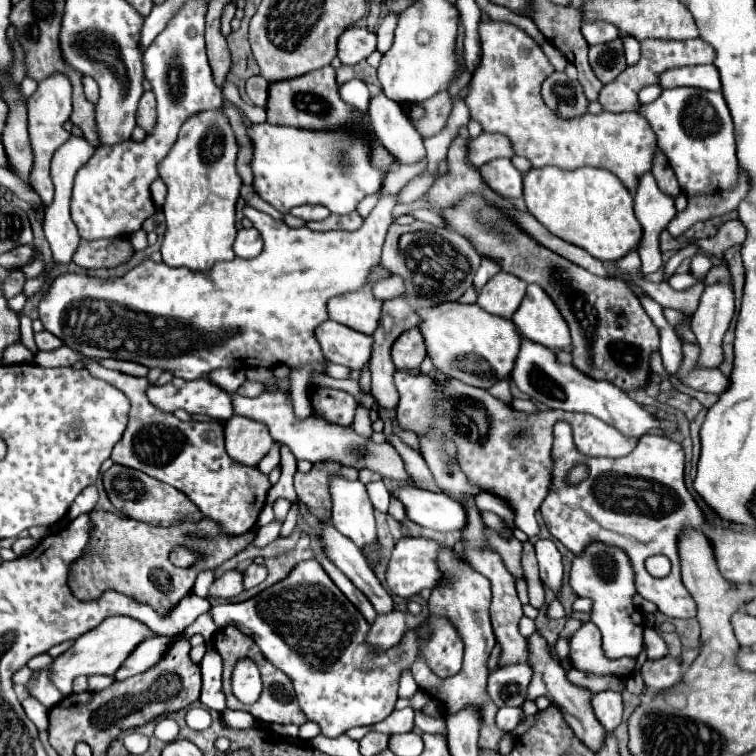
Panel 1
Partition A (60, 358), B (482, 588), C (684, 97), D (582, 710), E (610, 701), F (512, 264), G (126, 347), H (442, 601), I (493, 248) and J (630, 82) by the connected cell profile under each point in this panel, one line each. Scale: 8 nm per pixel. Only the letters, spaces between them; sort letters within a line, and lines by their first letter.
A
B H
C
D
E
F I
G
J

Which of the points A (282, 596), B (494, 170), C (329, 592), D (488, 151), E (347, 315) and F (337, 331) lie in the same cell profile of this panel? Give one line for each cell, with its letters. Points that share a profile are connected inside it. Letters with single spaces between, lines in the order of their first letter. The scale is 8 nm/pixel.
A C
B
D
E
F

